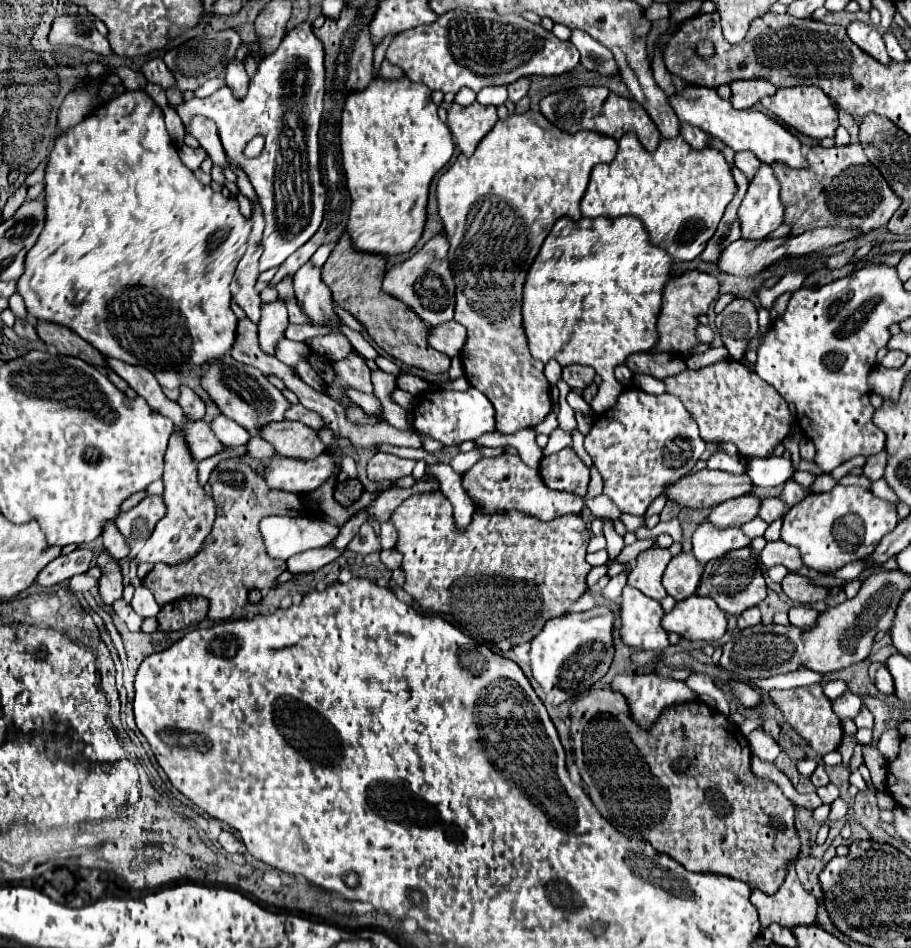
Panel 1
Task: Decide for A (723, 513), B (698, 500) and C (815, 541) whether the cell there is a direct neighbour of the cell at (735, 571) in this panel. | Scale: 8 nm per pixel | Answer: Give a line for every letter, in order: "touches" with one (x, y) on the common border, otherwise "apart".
A: apart
B: apart
C: apart

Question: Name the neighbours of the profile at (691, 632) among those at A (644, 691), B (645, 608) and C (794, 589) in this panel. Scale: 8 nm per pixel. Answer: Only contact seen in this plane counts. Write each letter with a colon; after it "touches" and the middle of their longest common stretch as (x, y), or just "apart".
A: apart
B: touches (662, 625)
C: apart

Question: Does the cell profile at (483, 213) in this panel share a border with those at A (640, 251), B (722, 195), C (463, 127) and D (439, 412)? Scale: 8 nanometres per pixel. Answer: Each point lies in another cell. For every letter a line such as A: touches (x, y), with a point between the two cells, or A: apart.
A: touches (525, 280)
B: touches (590, 173)
C: touches (479, 142)
D: touches (490, 402)

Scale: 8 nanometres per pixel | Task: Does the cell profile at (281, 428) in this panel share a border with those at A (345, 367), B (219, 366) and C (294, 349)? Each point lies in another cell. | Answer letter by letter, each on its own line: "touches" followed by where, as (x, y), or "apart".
A: apart
B: touches (270, 423)
C: apart

